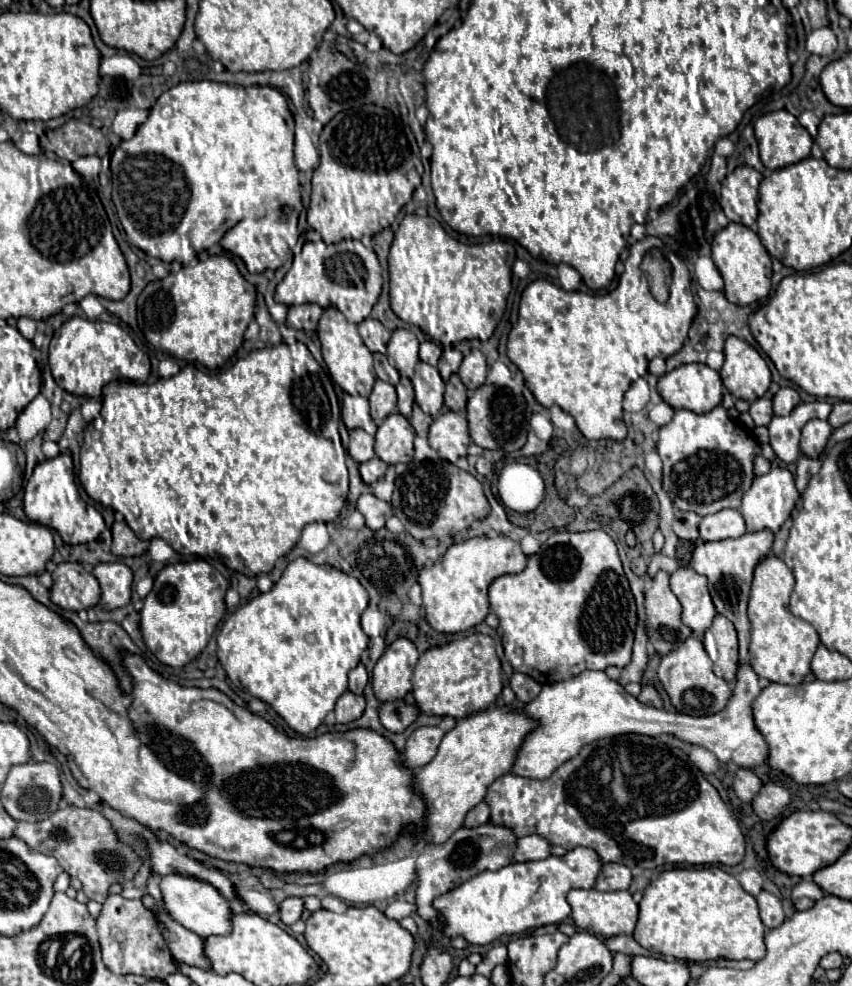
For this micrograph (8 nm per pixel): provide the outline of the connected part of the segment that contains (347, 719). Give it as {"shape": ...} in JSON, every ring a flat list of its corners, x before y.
{"shape":[[345,691,335,703,335,719,337,723,351,723,359,719,365,711,365,697]]}

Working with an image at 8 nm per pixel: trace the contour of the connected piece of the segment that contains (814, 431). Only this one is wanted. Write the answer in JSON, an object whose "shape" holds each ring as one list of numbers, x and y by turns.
{"shape":[[811,419,801,429,801,451,807,457,819,457,827,445,827,439,831,435,831,425,821,419]]}

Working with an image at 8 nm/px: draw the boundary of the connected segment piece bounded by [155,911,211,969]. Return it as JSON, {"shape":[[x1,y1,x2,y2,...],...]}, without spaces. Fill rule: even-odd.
{"shape":[[155,913,159,923,163,925,163,931,165,931,165,939,171,947,171,953,173,957,179,961,179,963,185,963,185,965,193,965,193,967,201,967,201,969,209,969,211,967,211,961,209,957,205,957,203,953,203,945,205,941,195,935,193,931,185,929,183,925,175,923,169,915,163,915,163,913]]}

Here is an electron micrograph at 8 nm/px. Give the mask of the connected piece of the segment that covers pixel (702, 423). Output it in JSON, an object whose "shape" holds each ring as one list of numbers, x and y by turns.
{"shape":[[717,405,713,411,697,415,687,409,675,411,673,419,659,429,659,441,657,441,657,453,663,461,663,489,671,497,671,501,681,511,693,511,697,515,709,515,717,513,725,507,739,509,741,495,751,487,753,483,753,459,759,455,761,447,759,443,737,423,733,423,727,417,727,411,723,405]]}

